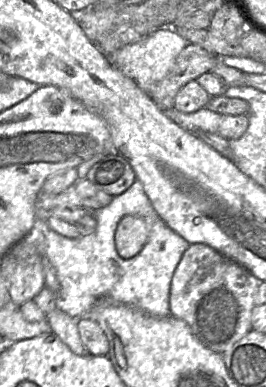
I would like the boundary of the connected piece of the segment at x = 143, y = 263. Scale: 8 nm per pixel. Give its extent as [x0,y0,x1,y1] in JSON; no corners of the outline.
[26,178,190,318]

